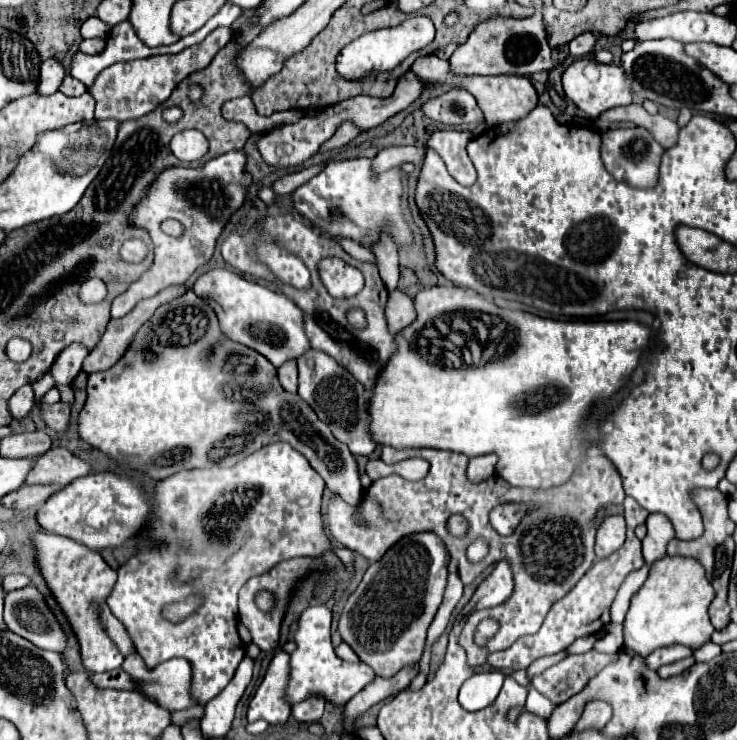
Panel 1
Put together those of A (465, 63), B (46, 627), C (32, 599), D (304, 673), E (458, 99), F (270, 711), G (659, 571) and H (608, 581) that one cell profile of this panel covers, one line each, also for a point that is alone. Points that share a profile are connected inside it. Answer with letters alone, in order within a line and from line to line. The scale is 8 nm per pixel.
A
B C
D
E
F
G
H

